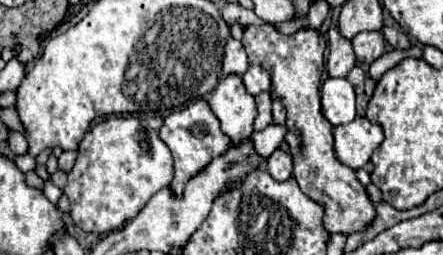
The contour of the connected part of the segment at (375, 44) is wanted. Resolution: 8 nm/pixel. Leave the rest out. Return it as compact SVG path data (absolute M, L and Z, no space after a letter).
M382 31L358 33L352 39L352 45L354 45L356 59L366 65L370 65L372 61L376 61L378 57L382 57L386 53L386 39L384 39Z

